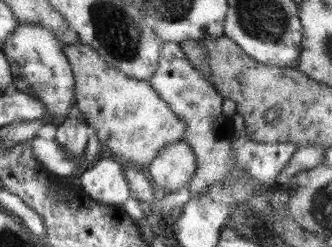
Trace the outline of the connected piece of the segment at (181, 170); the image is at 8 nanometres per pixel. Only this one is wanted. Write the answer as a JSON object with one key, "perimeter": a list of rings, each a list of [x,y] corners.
{"perimeter":[[[186,141],[171,143],[154,158],[148,173],[156,183],[156,191],[169,195],[187,187],[197,170],[196,154]]]}

